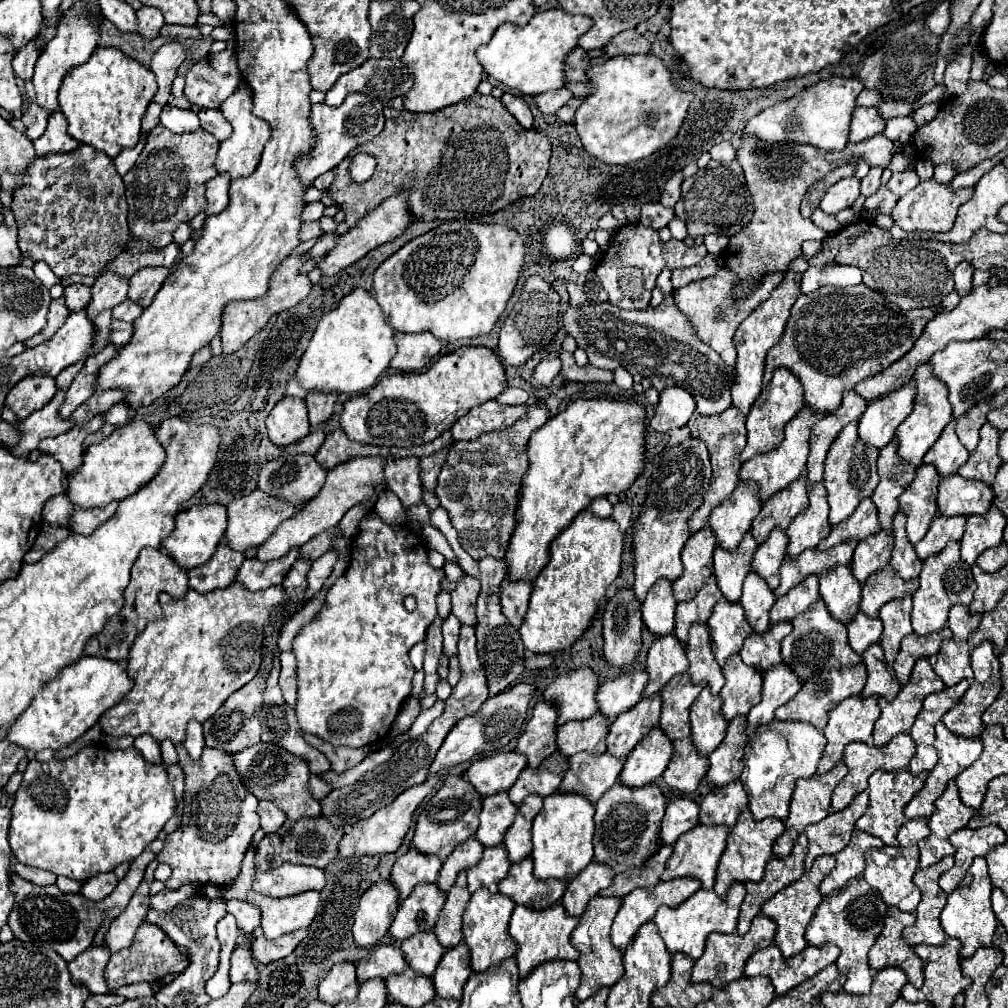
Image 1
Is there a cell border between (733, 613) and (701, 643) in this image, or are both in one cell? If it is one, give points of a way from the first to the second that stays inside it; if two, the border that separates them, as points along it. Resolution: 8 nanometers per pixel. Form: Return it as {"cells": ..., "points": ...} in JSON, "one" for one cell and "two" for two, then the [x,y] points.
{"cells":"two","points":[[707,625],[709,636],[711,637],[712,642],[712,651],[715,655],[716,663],[720,667],[722,667]]}

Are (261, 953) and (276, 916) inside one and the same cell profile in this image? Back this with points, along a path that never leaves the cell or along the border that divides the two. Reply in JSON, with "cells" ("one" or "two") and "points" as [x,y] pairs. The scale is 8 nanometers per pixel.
{"cells":"two","points":[[261,925],[265,936],[271,940],[280,938],[295,930],[308,929]]}

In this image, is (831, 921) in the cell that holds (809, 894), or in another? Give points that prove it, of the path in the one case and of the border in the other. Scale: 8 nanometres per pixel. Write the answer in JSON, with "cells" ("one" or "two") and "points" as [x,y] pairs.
{"cells":"two","points":[[808,945],[805,938],[807,926],[811,923],[824,897]]}

